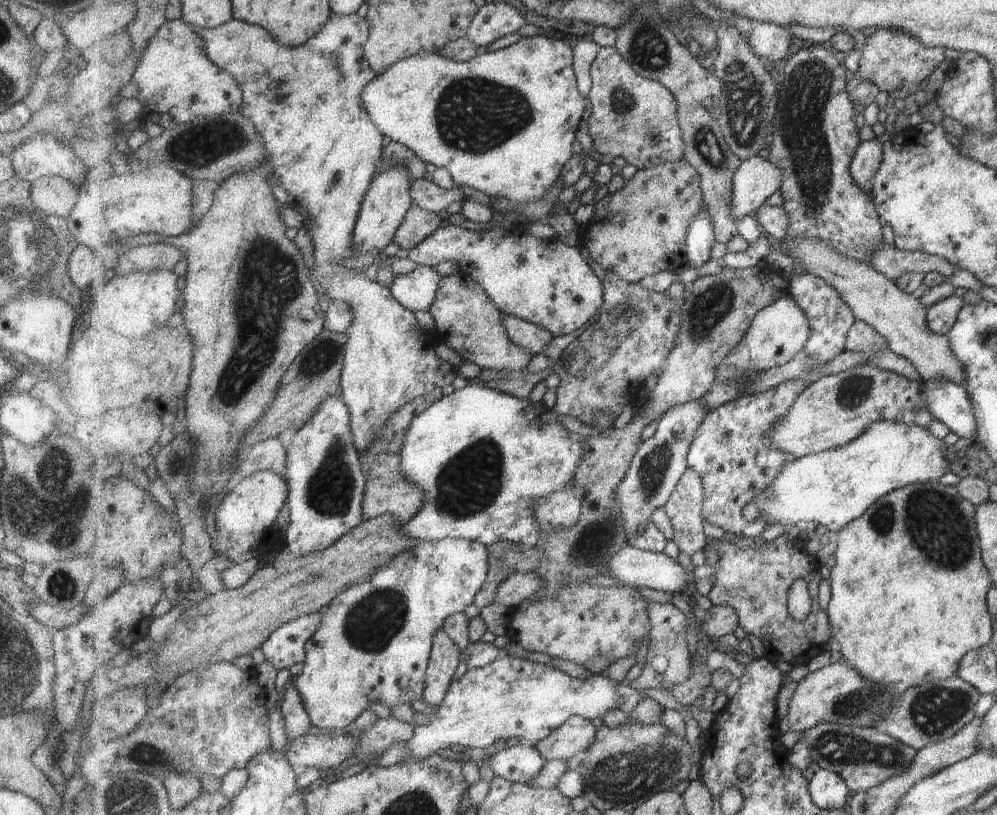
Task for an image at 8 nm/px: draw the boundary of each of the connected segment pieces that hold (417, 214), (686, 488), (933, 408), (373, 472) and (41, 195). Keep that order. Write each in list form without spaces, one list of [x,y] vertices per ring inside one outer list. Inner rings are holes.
[[[414,204],[397,231],[394,242],[410,251],[434,235],[441,228],[441,221],[439,213],[429,212]]]
[[[689,467],[679,484],[676,492],[664,506],[664,510],[674,530],[673,541],[679,548],[683,559],[707,545],[705,530],[703,530],[703,501],[705,487],[699,473]]]
[[[951,381],[924,382],[924,402],[938,421],[958,437],[973,439],[976,436],[976,422],[972,415],[968,394]]]
[[[381,453],[371,459],[364,500],[364,520],[393,515],[399,526],[413,520],[425,504],[425,491],[402,473],[400,454]]]
[[[39,177],[30,182],[31,202],[43,213],[67,217],[74,208],[77,186],[61,177]]]

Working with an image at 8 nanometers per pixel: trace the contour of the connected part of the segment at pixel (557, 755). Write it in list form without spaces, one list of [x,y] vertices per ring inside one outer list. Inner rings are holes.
[[[574,716],[563,726],[556,728],[553,734],[540,740],[536,749],[547,761],[566,760],[587,751],[596,741],[597,730],[589,719]]]

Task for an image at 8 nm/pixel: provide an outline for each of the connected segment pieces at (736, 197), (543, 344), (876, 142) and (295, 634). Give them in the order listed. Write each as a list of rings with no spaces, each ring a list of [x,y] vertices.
[[[759,155],[740,163],[734,174],[732,211],[739,220],[756,212],[783,184],[783,171],[771,160]]]
[[[505,315],[504,325],[510,339],[521,348],[529,351],[532,355],[544,354],[549,345],[556,337],[543,327],[517,318],[516,316]]]
[[[881,138],[860,142],[852,162],[852,177],[869,196],[874,194],[874,178],[879,172],[884,155],[882,146]]]
[[[322,612],[292,620],[277,629],[260,646],[264,659],[270,660],[278,670],[304,663],[306,646],[320,628]]]

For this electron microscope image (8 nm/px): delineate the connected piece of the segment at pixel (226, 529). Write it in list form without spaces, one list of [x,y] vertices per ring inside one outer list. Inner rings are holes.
[[[274,470],[256,472],[227,491],[213,514],[212,539],[217,556],[227,557],[237,563],[253,557],[267,562],[269,554],[282,545],[283,537],[276,528],[276,522],[288,504],[289,493],[288,482]]]

